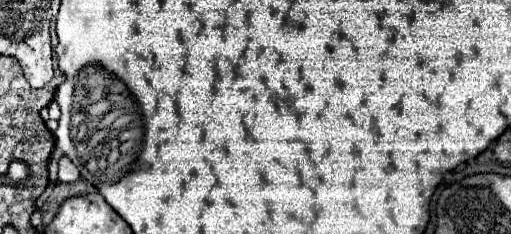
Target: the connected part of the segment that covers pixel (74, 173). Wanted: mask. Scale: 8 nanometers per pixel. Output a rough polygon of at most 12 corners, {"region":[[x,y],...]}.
{"region":[[66,155],[58,161],[58,179],[76,181],[80,171]]}

